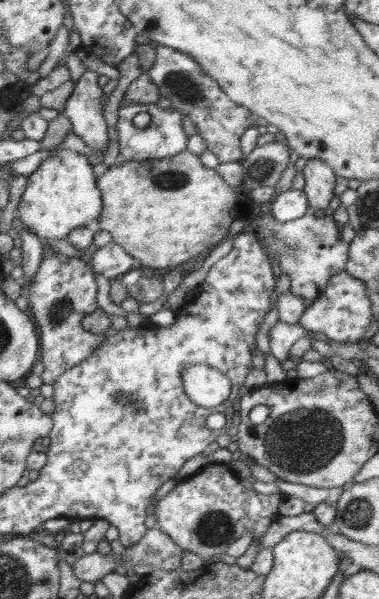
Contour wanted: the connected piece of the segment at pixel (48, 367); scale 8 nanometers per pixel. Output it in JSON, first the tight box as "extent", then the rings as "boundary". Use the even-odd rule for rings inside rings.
{"extent":[23,253,108,385],"boundary":[[[56,253],[42,258],[39,271],[23,282],[23,294],[29,299],[28,313],[39,327],[39,361],[44,365],[43,384],[52,385],[68,369],[86,360],[108,338],[95,334],[82,326],[82,319],[99,309],[97,306],[97,282],[91,267],[82,258]]]}

